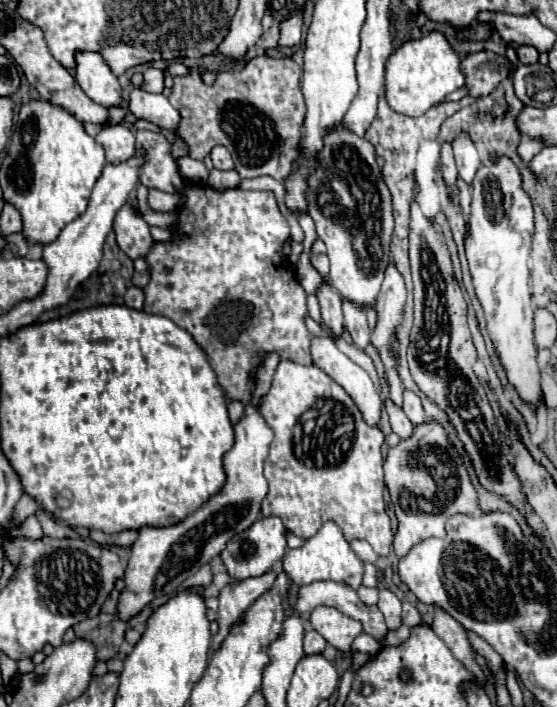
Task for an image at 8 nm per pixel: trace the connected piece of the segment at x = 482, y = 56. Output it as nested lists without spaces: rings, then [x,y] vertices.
[[[483,50],[477,54],[469,54],[467,60],[463,60],[463,76],[467,76],[465,88],[473,98],[491,94],[507,74],[511,74],[507,58],[495,52]]]

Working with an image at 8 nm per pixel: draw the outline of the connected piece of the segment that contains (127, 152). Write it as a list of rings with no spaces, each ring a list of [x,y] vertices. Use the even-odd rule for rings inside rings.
[[[117,124],[117,126],[109,126],[103,128],[95,140],[103,146],[105,150],[105,158],[109,164],[121,164],[123,160],[133,156],[135,150],[135,136],[129,128]]]

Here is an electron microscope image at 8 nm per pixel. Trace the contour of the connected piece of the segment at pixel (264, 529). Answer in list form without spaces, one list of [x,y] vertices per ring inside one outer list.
[[[277,516],[271,518],[261,518],[257,520],[251,528],[243,530],[241,534],[233,536],[227,544],[227,548],[221,552],[221,560],[227,568],[227,572],[237,578],[237,580],[245,580],[251,576],[261,576],[265,572],[269,572],[275,562],[279,562],[285,554],[287,548],[287,534],[285,534],[285,526]]]

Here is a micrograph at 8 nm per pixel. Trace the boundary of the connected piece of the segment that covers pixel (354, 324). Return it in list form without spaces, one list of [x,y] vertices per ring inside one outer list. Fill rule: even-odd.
[[[343,300],[343,316],[345,316],[345,328],[351,334],[353,344],[365,348],[369,344],[369,326],[365,308],[359,304],[351,304],[351,300]]]

